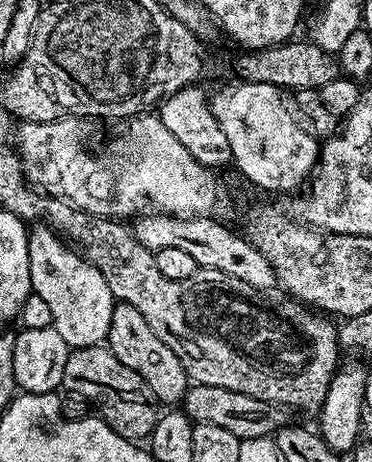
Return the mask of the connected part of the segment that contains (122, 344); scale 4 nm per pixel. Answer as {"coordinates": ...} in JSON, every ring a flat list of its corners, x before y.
{"coordinates":[[116,302,105,345,111,350,113,357,121,361,121,365,133,369,133,373,137,373,137,377,141,377,145,385,149,385,156,401,160,404,167,403,163,405,182,404,189,386,185,365,181,365,177,353,173,353,173,349,169,349,169,345,165,345,165,341,161,341,161,337,157,337,153,329,149,329,145,317,141,317,141,313,133,309,133,305]]}

